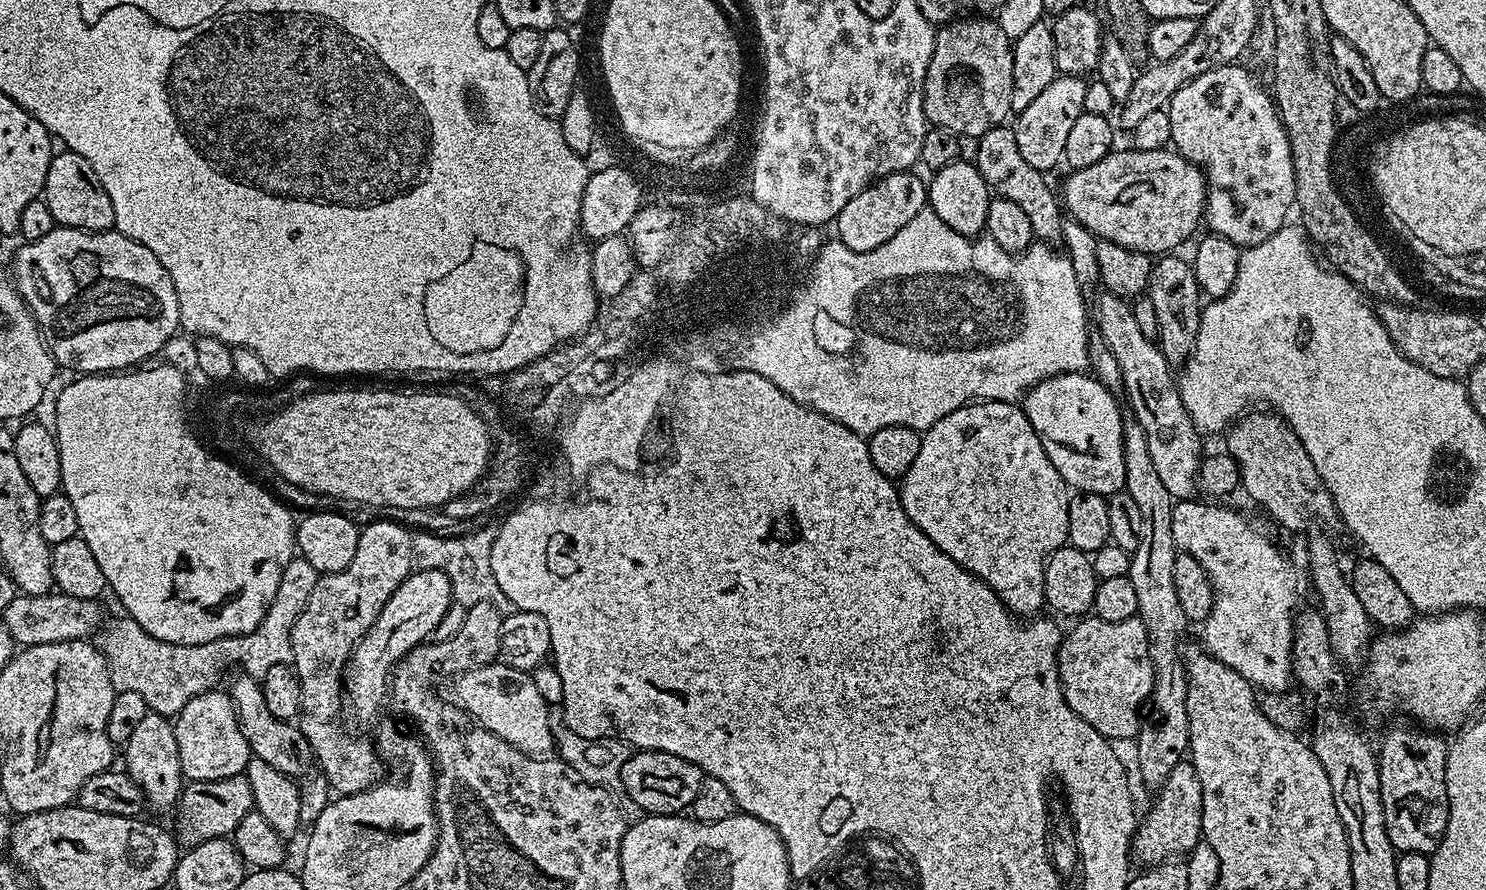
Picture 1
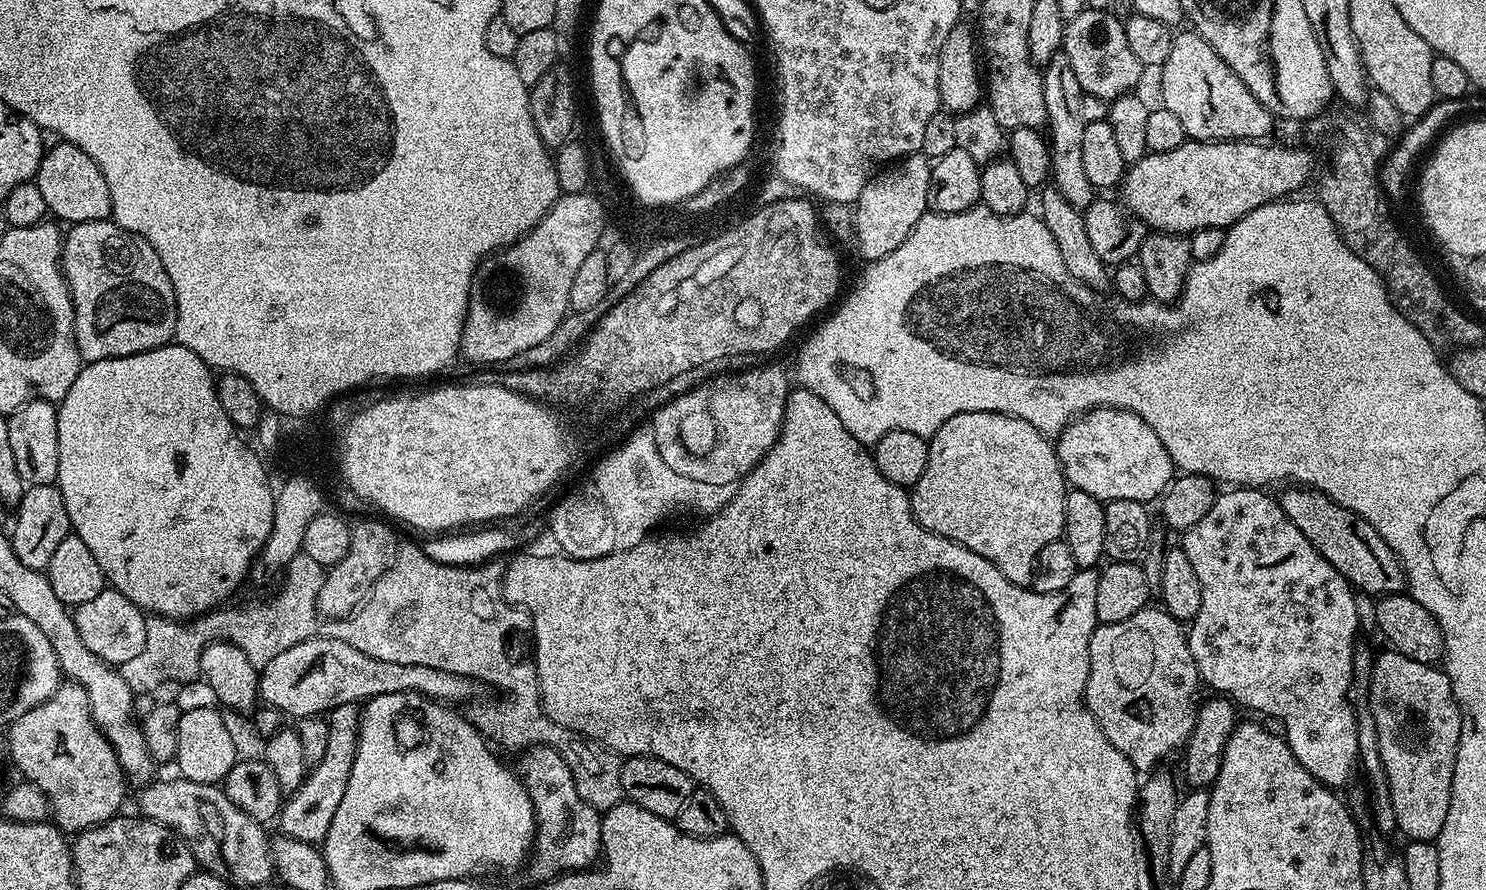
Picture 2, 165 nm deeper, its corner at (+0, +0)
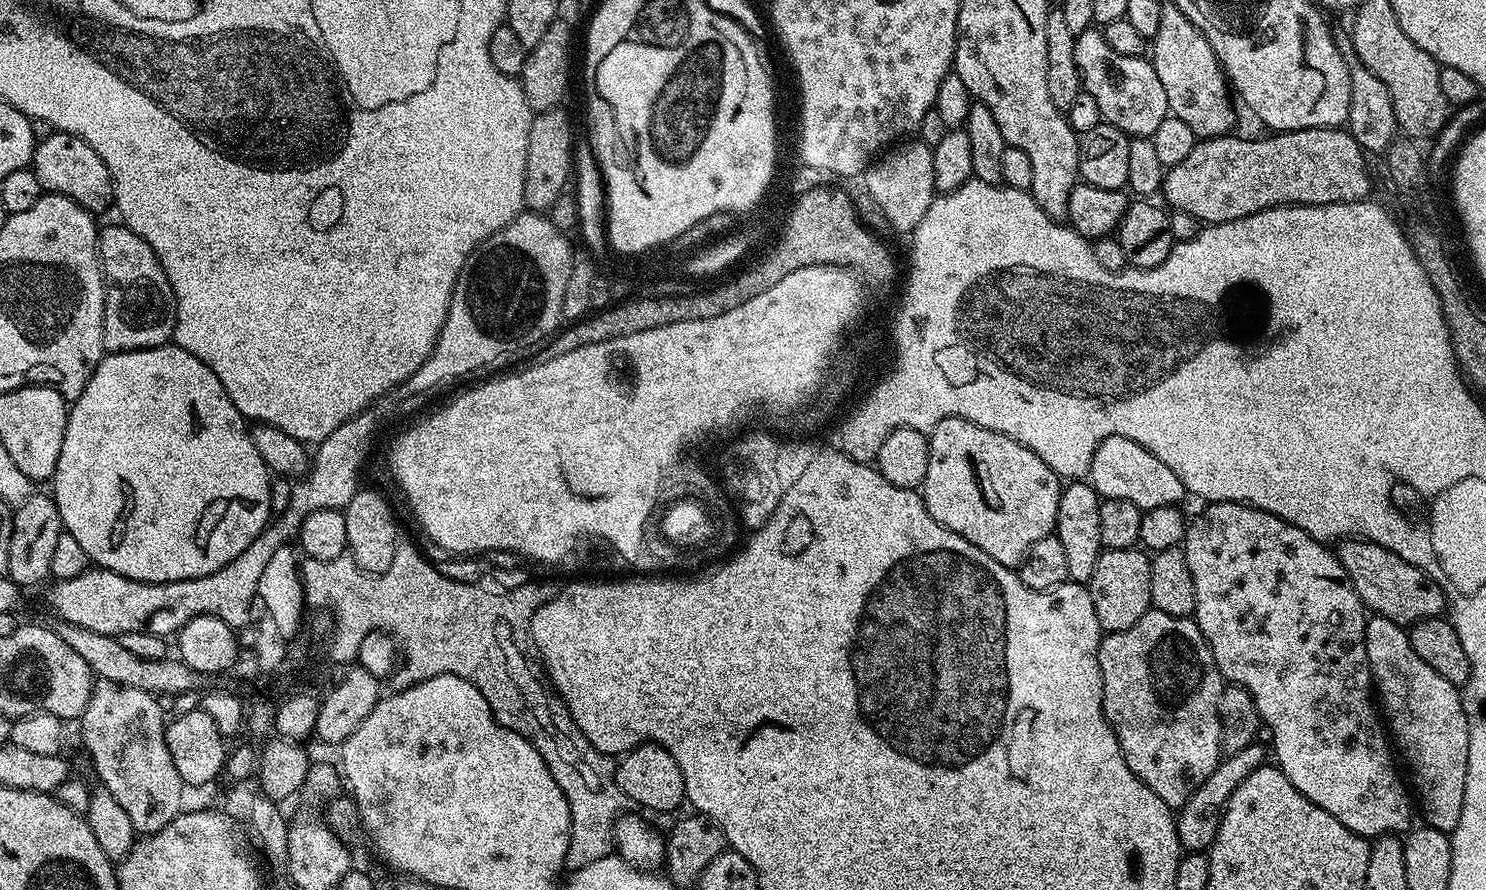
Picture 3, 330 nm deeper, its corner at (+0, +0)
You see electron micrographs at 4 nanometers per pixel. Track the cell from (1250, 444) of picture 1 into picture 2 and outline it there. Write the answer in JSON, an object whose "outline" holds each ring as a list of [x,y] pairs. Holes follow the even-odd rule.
{"outline":[[[1288,486],[1281,492],[1284,493],[1279,493],[1278,499],[1286,518],[1290,518],[1290,522],[1294,522],[1306,538],[1310,538],[1310,546],[1314,546],[1314,550],[1318,550],[1318,554],[1322,554],[1322,558],[1326,558],[1326,562],[1330,562],[1330,566],[1334,566],[1334,570],[1338,570],[1338,574],[1342,574],[1353,589],[1361,593],[1364,591],[1371,598],[1405,591],[1404,567],[1400,565],[1394,550],[1386,546],[1382,534],[1378,534],[1366,518],[1354,515],[1314,488]]]}

